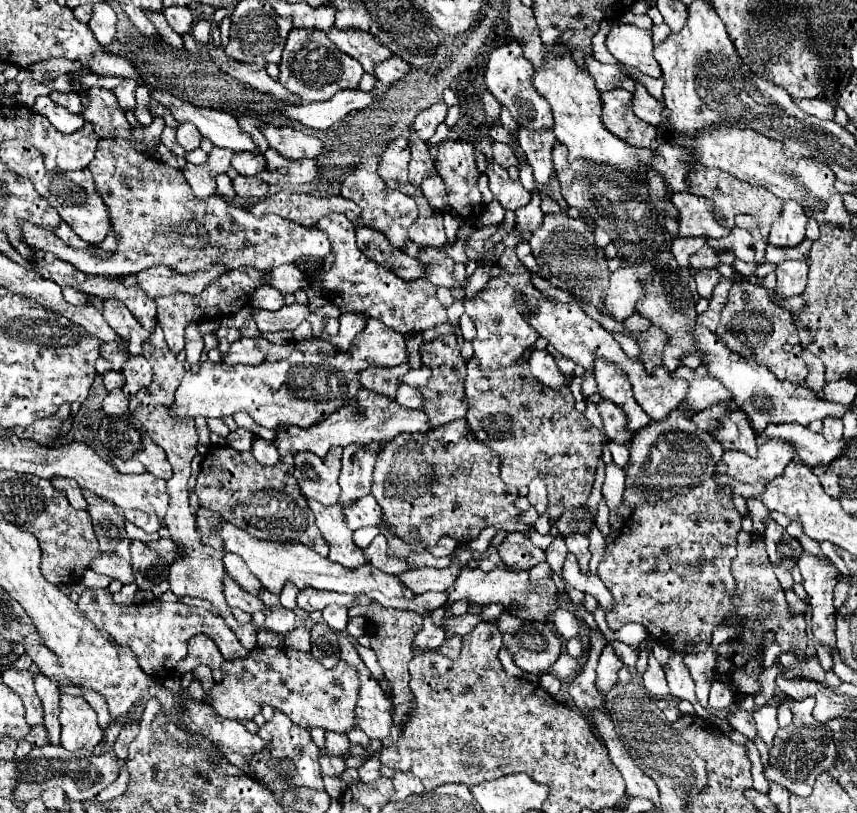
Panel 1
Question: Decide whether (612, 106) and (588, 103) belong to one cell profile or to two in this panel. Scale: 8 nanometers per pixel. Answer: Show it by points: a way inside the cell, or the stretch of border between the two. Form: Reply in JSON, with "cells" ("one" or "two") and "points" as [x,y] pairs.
{"cells":"two","points":[[600,92],[603,127],[606,127],[608,132],[611,132],[615,137],[619,137],[627,145],[652,149]]}

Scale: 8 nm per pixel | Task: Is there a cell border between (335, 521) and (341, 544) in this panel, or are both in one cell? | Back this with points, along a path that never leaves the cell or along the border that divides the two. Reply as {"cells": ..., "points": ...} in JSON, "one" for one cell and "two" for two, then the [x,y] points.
{"cells":"one","points":[[339,533]]}

